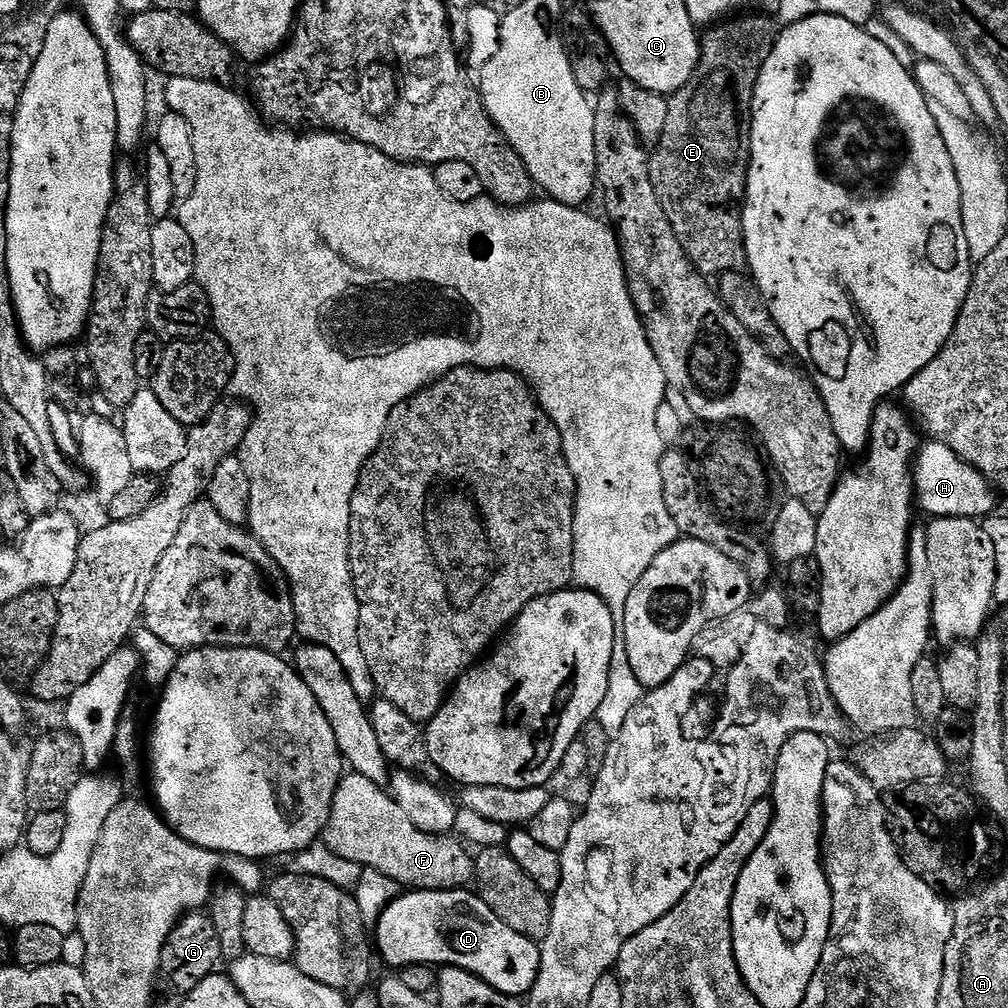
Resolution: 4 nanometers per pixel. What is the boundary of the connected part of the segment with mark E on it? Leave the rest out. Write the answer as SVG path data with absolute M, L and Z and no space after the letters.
M752 14L717 23L705 31L708 32L705 36L703 33L698 66L690 82L672 93L666 130L662 130L662 138L651 149L648 161L650 182L658 194L658 202L662 202L670 226L680 237L684 253L706 278L719 278L725 272L743 269L748 258L744 249L744 197L748 195L748 164L752 161L752 99L762 66L770 58L778 35L778 24L773 17L772 21L768 16L748 15Z

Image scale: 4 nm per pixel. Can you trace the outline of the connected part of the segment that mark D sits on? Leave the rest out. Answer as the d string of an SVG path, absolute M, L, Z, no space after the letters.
M408 890L389 902L374 925L378 956L393 970L412 964L461 968L507 996L527 997L540 970L540 944L510 930L475 891Z

